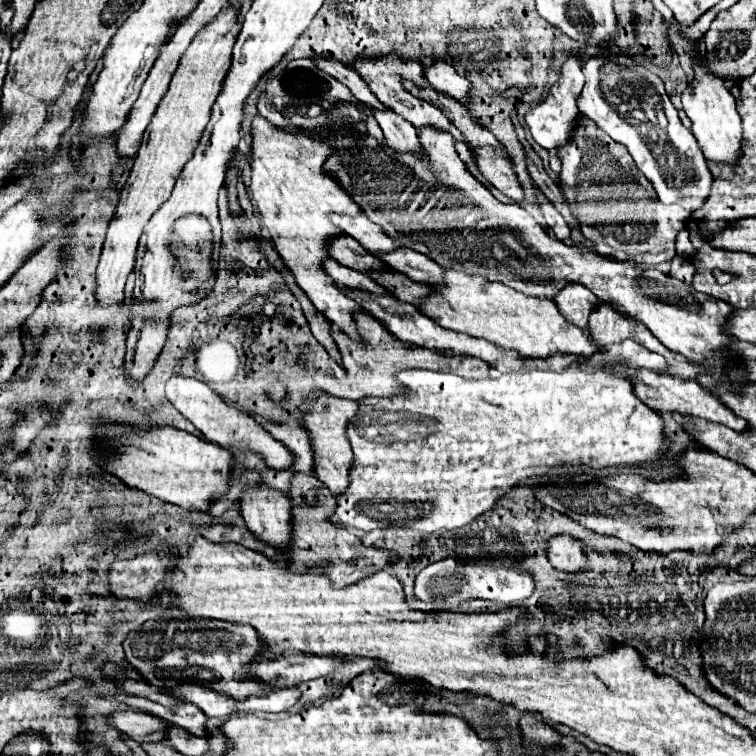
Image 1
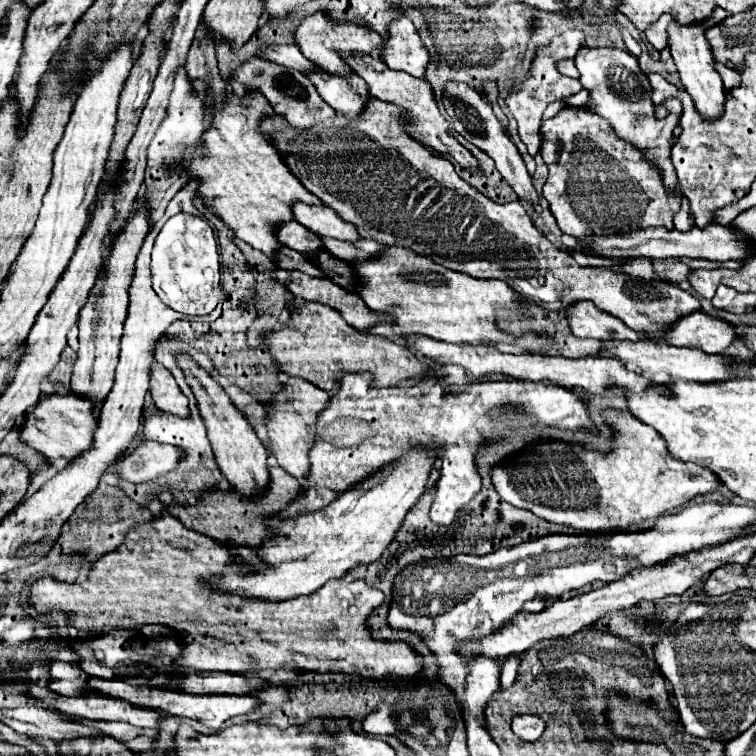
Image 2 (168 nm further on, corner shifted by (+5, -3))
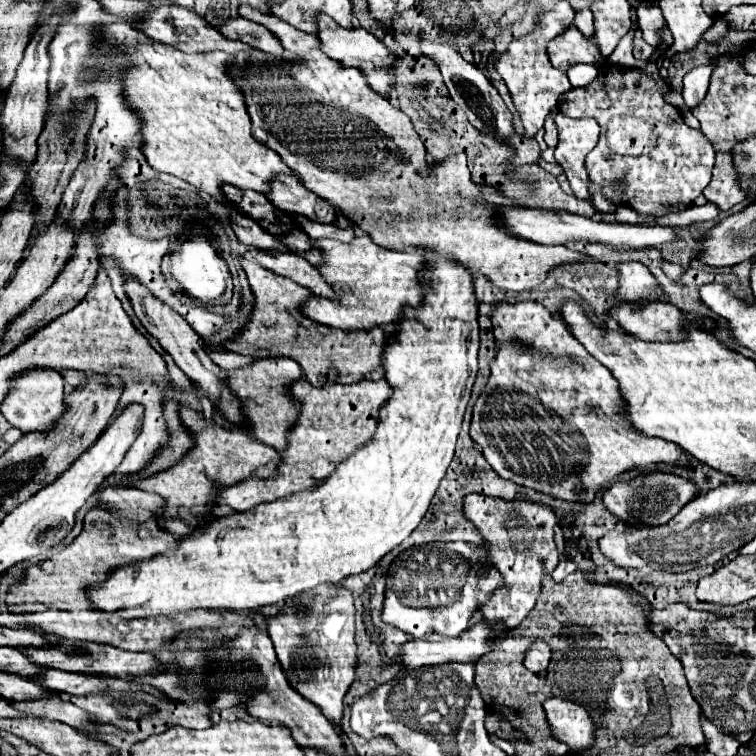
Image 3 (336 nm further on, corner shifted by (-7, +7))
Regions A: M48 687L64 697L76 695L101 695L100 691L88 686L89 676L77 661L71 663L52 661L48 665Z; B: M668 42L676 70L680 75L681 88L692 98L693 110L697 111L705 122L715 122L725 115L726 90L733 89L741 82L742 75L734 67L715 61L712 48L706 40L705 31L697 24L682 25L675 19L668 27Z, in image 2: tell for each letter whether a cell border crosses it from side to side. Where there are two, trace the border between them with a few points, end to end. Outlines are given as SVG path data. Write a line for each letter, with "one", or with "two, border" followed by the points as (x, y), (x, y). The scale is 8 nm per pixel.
A: one
B: two, border (716, 61), (713, 66), (719, 73), (725, 90)

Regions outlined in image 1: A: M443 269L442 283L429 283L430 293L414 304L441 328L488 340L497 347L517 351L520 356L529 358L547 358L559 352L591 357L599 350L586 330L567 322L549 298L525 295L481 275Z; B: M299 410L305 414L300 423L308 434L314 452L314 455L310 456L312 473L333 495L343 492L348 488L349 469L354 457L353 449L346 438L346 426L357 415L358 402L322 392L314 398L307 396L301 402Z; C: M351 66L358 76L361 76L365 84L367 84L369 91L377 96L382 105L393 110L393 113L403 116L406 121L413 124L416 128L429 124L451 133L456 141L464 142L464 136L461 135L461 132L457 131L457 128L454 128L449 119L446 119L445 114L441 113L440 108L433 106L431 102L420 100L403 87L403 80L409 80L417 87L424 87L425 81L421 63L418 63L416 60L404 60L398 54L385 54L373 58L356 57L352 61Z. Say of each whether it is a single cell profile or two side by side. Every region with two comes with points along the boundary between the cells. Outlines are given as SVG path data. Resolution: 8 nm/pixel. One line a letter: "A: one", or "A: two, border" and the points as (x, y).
A: one
B: one
C: one

